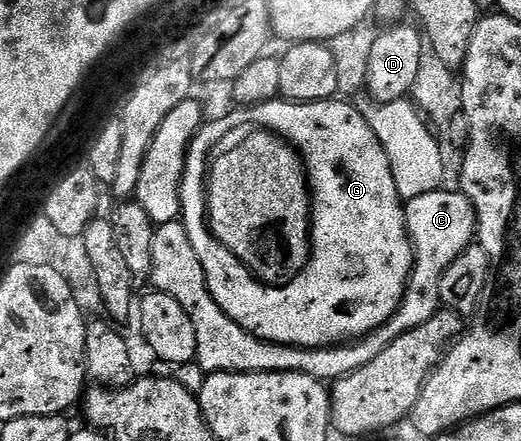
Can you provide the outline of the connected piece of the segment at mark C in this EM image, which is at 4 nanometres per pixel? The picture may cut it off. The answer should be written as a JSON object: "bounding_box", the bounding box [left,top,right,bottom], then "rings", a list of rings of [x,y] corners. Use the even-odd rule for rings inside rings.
{"bounding_box":[149,190,477,381],"rings":[[[445,190],[423,193],[423,197],[415,197],[404,204],[405,228],[413,243],[413,272],[409,275],[405,295],[399,309],[383,326],[344,345],[306,348],[266,343],[231,321],[231,317],[227,317],[219,305],[215,305],[207,289],[203,265],[199,265],[199,257],[195,257],[195,251],[187,241],[185,226],[179,221],[162,223],[154,230],[149,279],[156,290],[167,293],[167,297],[175,297],[175,301],[183,305],[183,313],[191,317],[197,342],[195,362],[202,371],[294,371],[312,379],[336,381],[355,373],[355,369],[363,369],[363,365],[375,361],[375,357],[379,357],[379,353],[383,353],[391,341],[403,337],[403,333],[411,333],[411,329],[419,329],[419,325],[424,325],[437,315],[441,275],[451,261],[455,261],[455,257],[474,246],[477,234],[477,218],[469,199],[460,190]]]}

